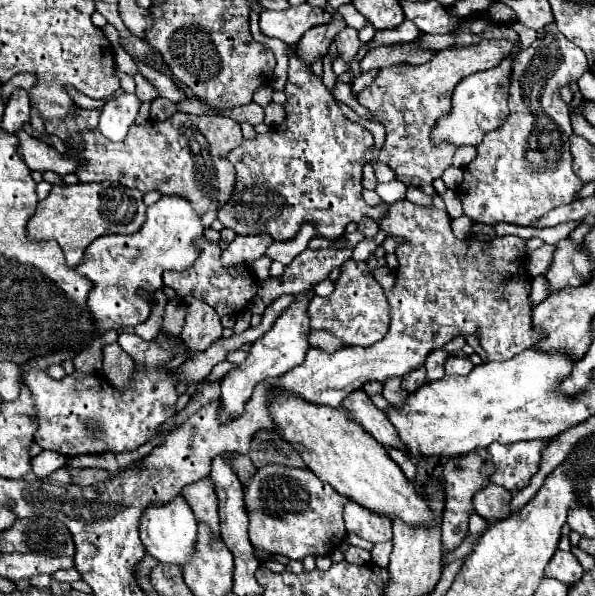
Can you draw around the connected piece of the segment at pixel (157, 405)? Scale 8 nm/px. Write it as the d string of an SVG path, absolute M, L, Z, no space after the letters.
M120 333L118 343L128 355L132 355L138 369L124 391L112 387L104 377L84 375L78 371L60 381L48 377L40 369L30 369L24 375L24 383L32 393L36 409L36 443L42 449L50 449L66 457L104 451L120 453L124 449L130 451L150 441L156 429L176 413L174 403L178 393L170 375L162 371L164 361L170 361L172 355L168 355L168 351L160 351L156 343L144 341L134 333Z

